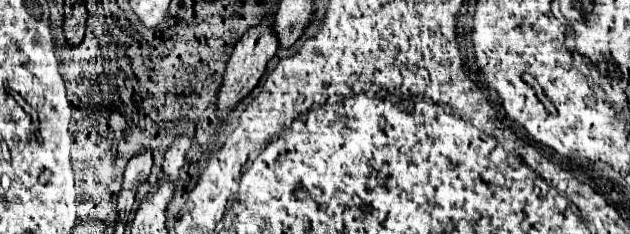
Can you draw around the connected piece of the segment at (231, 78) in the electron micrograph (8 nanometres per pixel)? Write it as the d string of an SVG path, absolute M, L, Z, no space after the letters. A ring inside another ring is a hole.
M270 18L264 20L262 26L254 26L250 28L242 38L240 42L234 46L234 52L232 56L228 58L226 62L226 72L222 76L222 86L220 86L220 92L218 92L218 104L216 104L216 116L220 118L222 124L228 122L228 116L230 112L238 106L238 102L242 98L246 98L254 86L260 82L264 70L266 70L266 64L270 62L270 58L276 54L278 50L278 42L274 42L274 32L270 30Z

